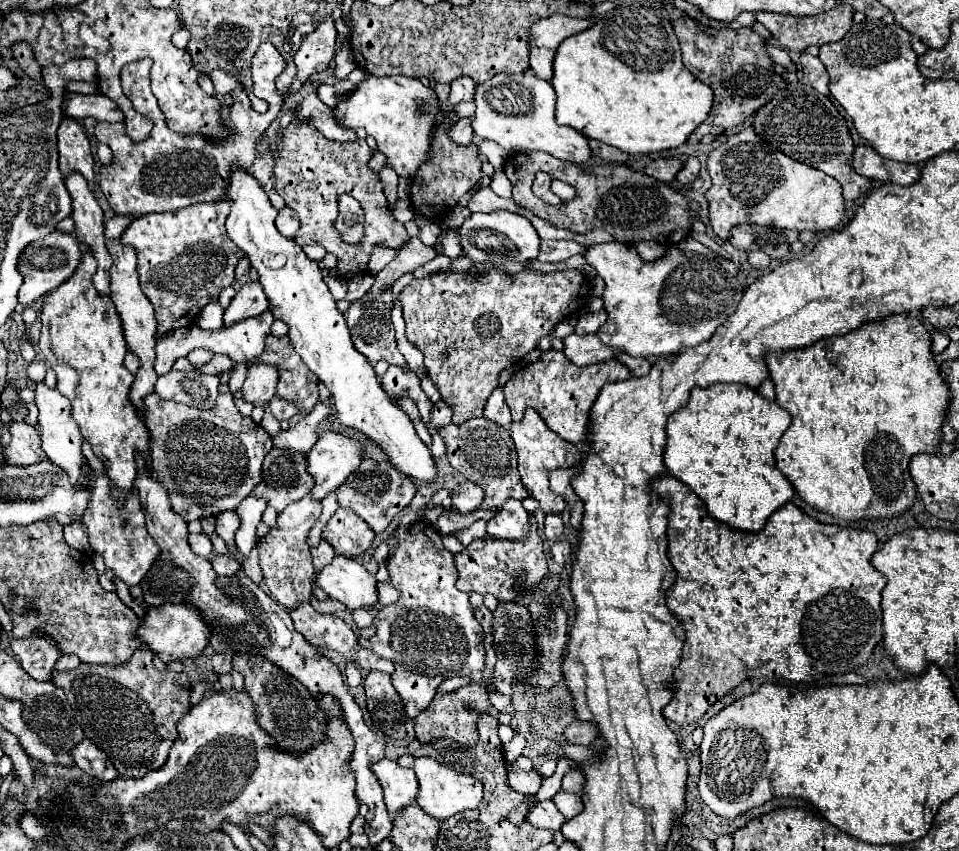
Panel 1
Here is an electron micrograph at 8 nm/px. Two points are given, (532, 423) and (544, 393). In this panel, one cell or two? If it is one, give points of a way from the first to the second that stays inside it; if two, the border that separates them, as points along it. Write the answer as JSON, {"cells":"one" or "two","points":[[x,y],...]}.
{"cells":"two","points":[[512,421],[523,420],[525,411],[533,408],[543,418],[549,429],[552,429],[565,441],[581,447]]}

